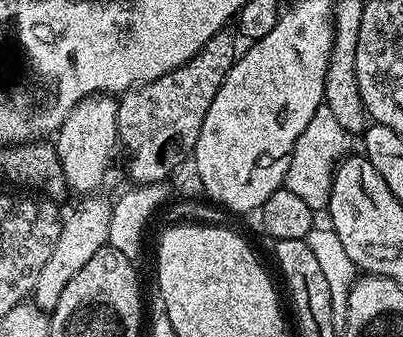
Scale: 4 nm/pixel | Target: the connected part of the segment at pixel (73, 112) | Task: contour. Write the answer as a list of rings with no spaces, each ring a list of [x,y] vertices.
[[[109,93],[88,95],[86,99],[80,99],[67,113],[63,125],[55,132],[55,146],[59,165],[63,165],[63,177],[66,188],[70,192],[85,191],[81,193],[93,193],[98,190],[97,186],[105,179],[105,170],[109,167],[109,158],[113,155],[113,146],[118,146],[117,137],[117,104],[118,100]]]

